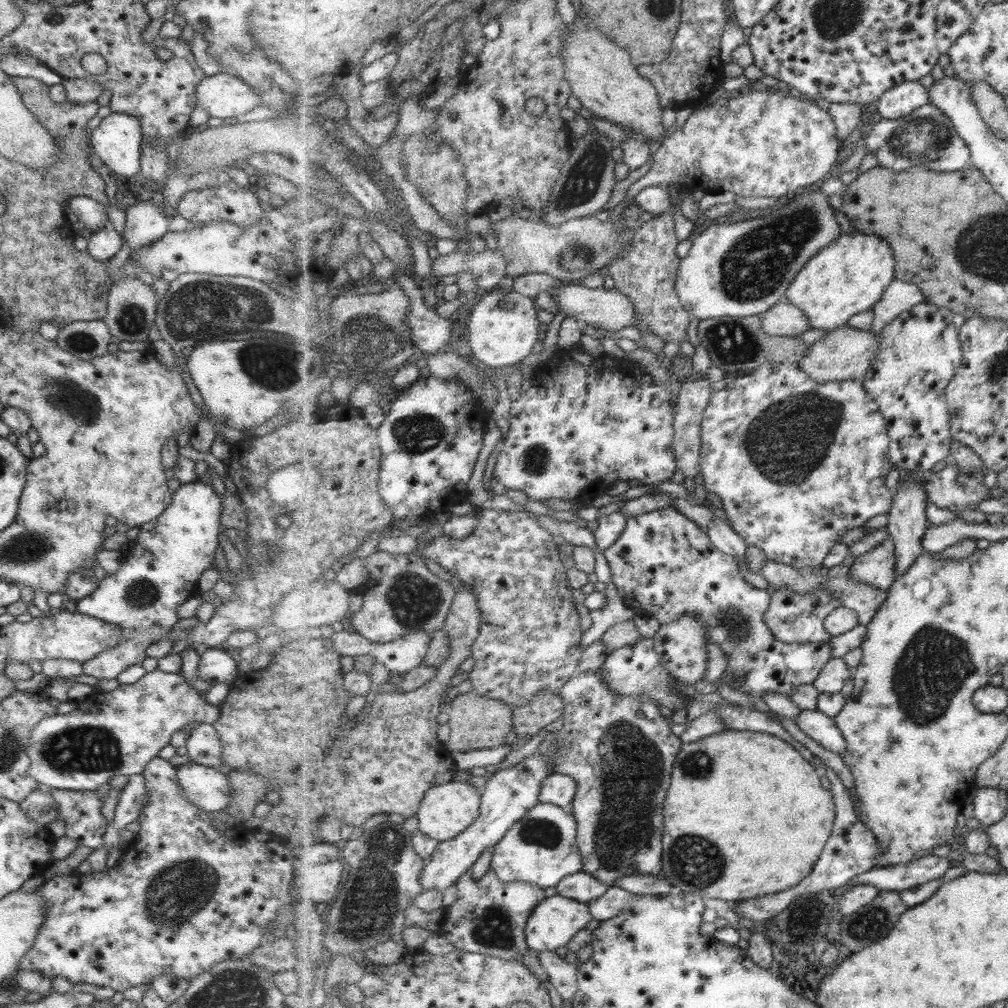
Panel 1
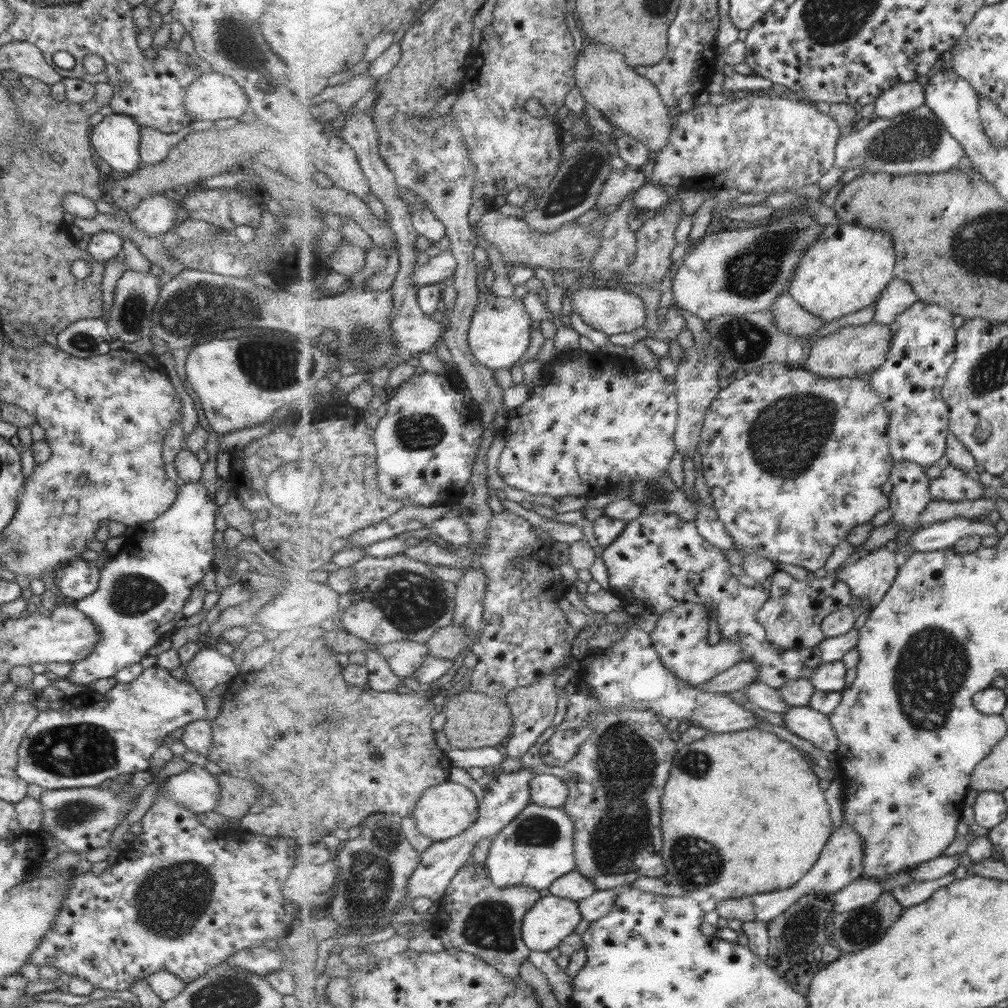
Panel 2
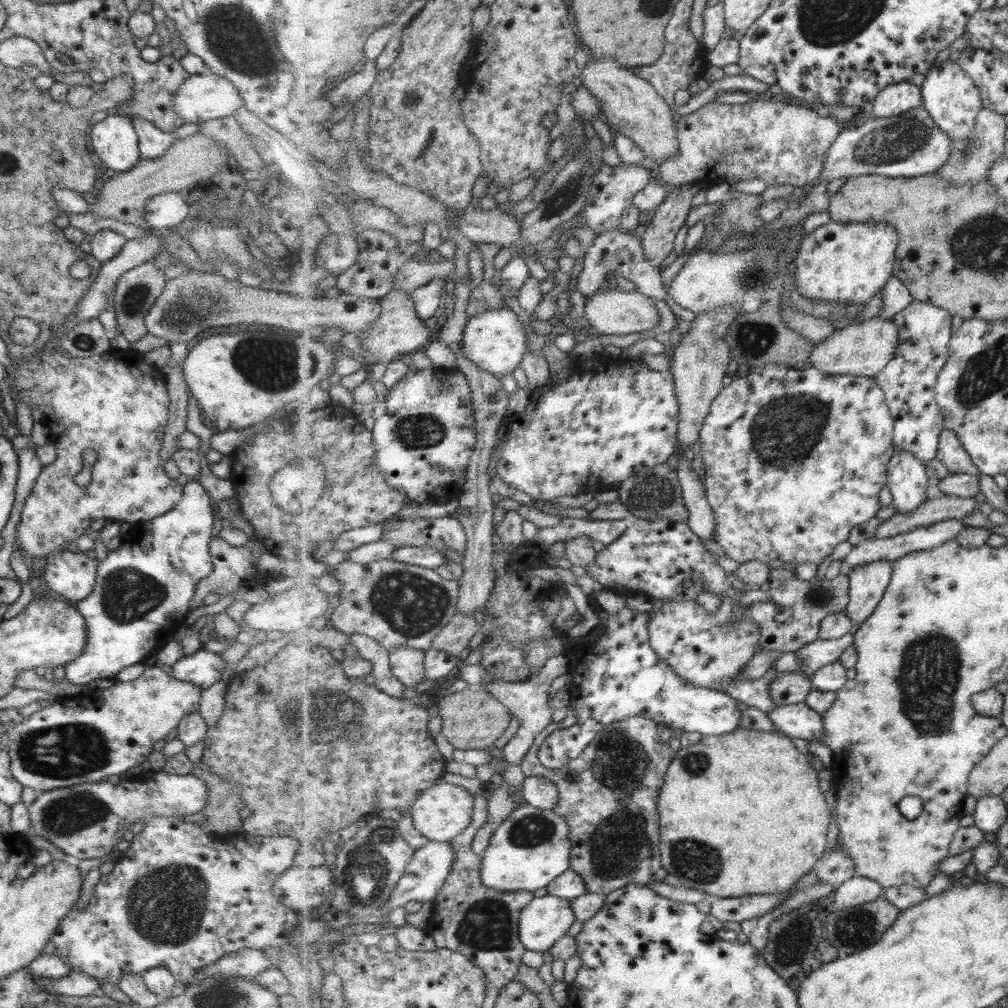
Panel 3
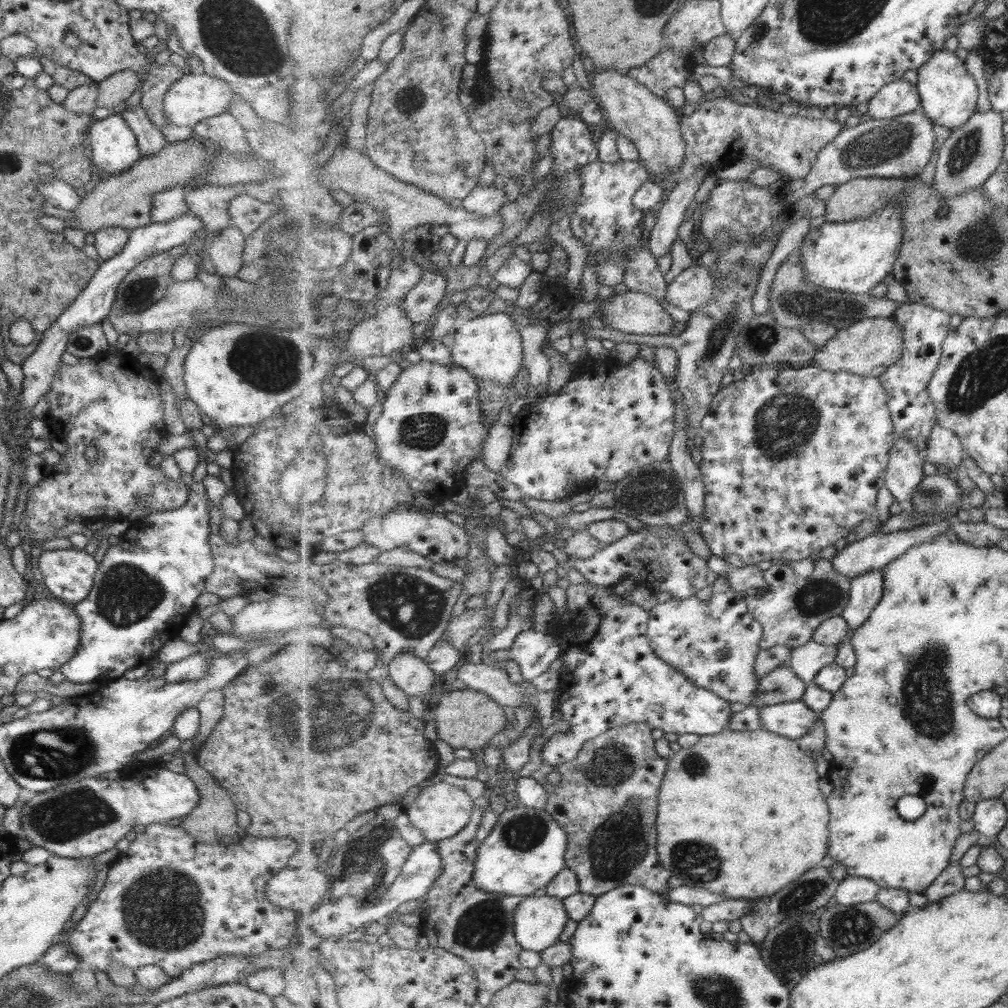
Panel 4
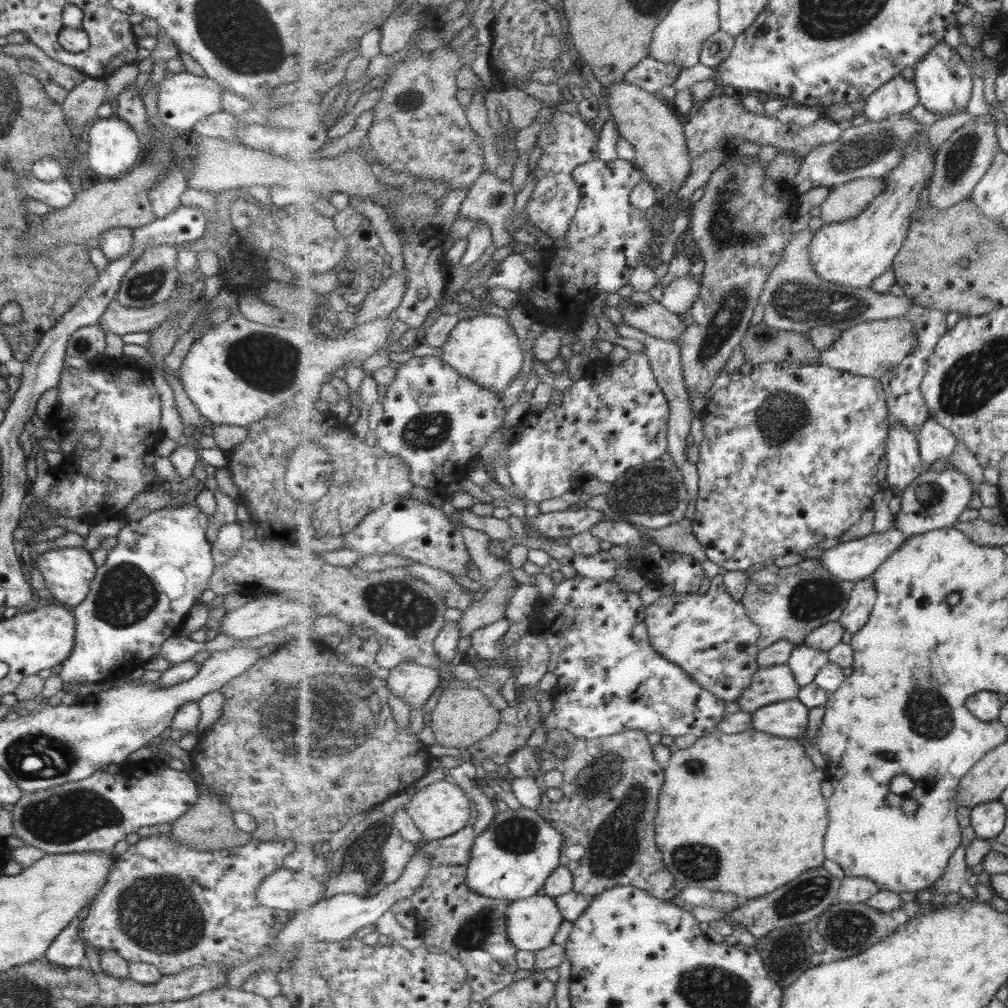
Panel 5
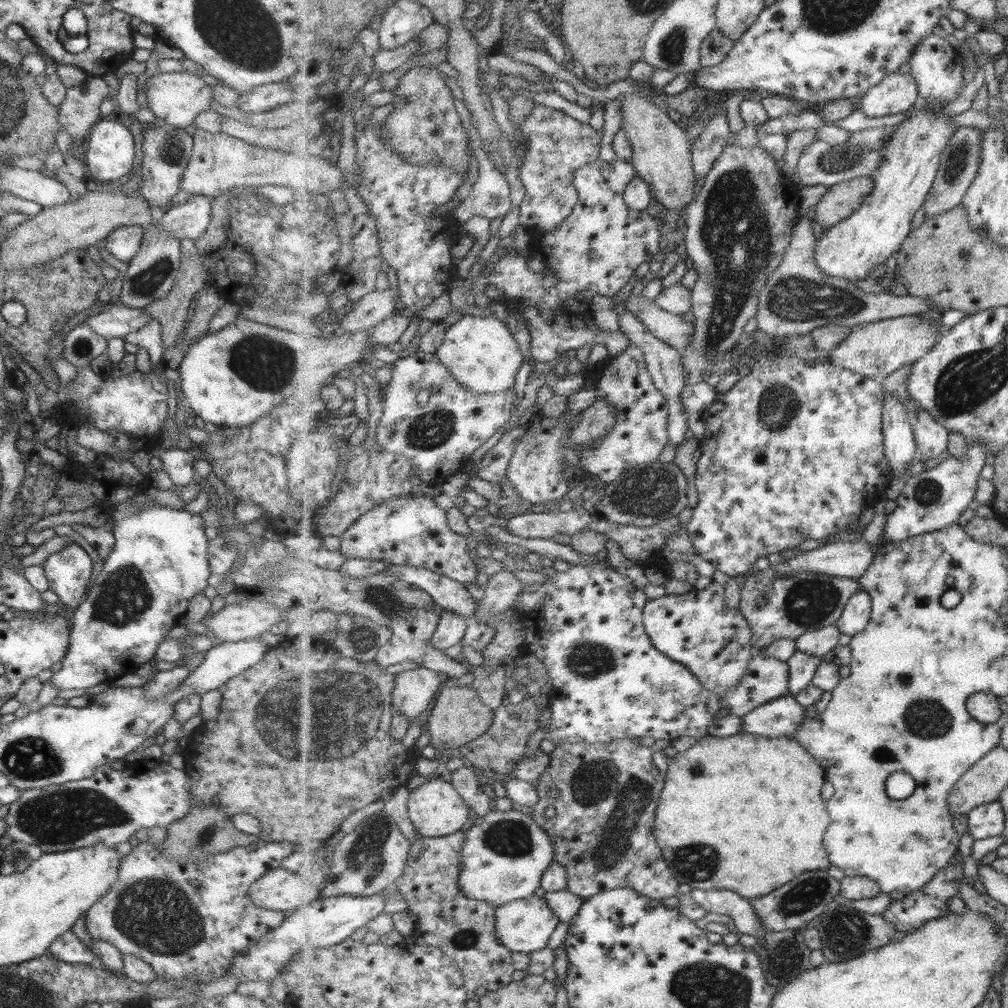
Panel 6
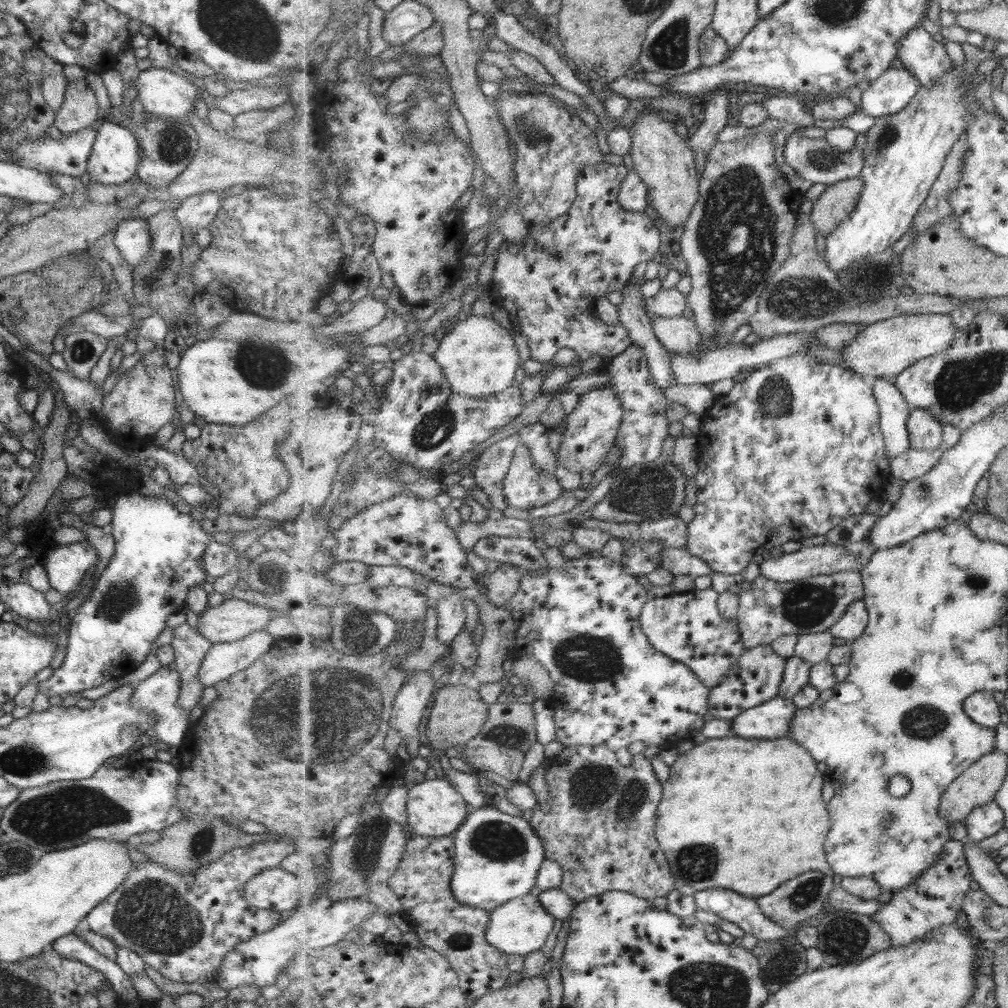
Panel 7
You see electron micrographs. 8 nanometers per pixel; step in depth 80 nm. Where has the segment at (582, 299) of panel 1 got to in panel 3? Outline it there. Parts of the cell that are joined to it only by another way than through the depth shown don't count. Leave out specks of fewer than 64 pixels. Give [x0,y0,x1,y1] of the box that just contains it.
[585,288,661,334]

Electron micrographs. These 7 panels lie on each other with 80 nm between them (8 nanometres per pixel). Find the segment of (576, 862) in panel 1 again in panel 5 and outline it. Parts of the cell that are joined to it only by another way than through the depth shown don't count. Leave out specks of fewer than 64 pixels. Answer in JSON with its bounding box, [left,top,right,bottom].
[467,805,564,901]

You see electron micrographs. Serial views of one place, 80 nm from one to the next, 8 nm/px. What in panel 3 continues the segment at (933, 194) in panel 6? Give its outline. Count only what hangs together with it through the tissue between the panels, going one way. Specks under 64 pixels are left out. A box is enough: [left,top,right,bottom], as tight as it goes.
[938,108,1007,184]

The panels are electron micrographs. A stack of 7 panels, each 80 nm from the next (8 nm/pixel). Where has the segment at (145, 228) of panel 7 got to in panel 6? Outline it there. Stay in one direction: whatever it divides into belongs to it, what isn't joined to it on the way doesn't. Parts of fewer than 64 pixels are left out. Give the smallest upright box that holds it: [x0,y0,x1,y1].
[103,225,143,262]

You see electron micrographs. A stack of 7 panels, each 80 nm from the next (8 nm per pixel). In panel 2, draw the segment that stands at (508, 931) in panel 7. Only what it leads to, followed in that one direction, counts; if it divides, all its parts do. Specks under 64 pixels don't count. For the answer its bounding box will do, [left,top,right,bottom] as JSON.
[523,892,583,952]

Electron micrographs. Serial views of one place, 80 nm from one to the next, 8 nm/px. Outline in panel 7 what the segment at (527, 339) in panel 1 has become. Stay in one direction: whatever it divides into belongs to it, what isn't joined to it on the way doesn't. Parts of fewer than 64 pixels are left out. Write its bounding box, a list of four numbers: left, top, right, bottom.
[433,315,522,399]

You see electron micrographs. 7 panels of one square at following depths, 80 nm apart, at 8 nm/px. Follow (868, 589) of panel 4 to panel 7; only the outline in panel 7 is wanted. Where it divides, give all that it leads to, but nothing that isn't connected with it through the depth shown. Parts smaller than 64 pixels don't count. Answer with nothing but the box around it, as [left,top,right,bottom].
[830,598,870,644]

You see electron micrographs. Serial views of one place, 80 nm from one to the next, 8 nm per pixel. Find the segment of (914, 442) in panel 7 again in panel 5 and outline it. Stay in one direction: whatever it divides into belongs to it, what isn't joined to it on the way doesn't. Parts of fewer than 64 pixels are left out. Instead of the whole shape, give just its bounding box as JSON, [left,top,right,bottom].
[916,416,959,467]

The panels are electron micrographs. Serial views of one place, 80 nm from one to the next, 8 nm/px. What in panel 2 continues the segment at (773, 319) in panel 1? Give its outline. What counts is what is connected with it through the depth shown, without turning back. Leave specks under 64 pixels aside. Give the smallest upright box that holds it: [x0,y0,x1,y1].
[771,274,824,342]

